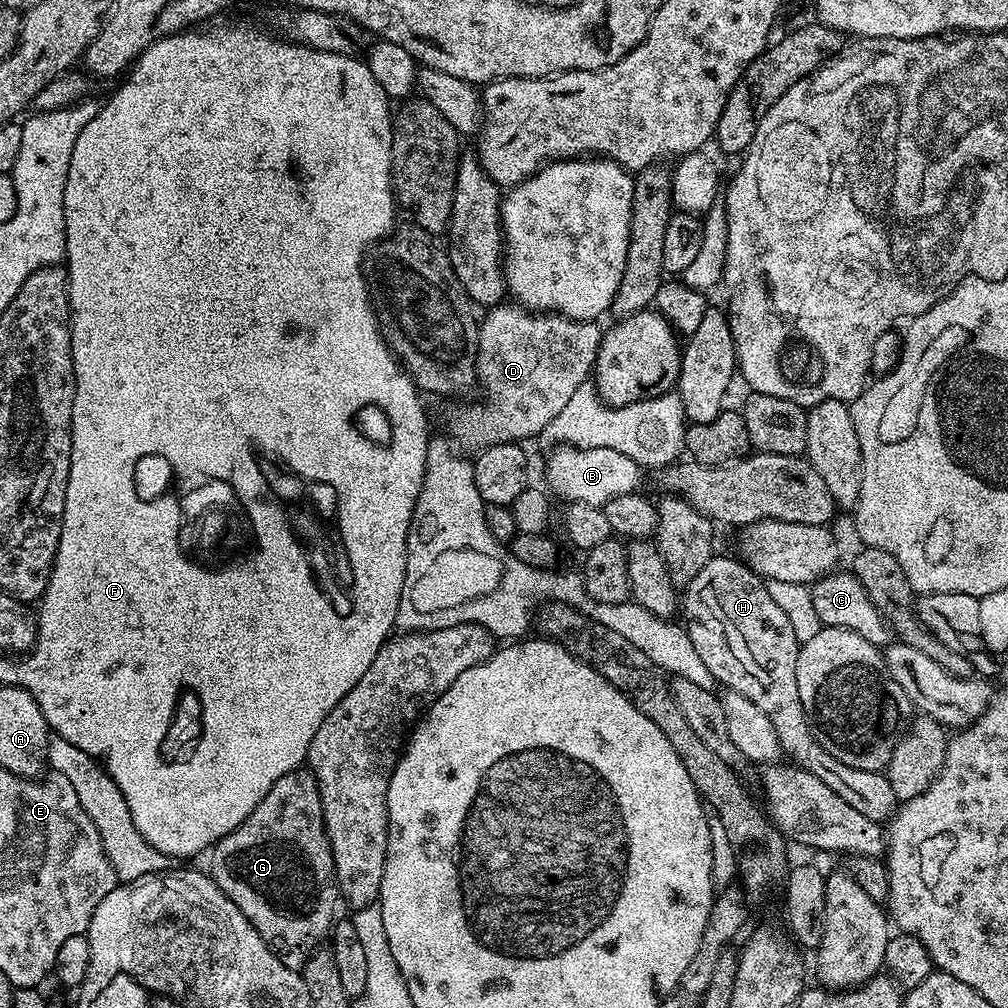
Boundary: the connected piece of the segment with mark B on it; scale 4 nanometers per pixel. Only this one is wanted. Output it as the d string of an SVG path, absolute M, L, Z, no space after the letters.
M561 444L553 447L551 451L548 456L547 487L553 493L556 491L564 502L577 500L590 502L590 506L603 506L610 498L618 498L618 494L630 494L641 487L641 465L626 458L626 454L618 454L618 450L572 448L568 444Z

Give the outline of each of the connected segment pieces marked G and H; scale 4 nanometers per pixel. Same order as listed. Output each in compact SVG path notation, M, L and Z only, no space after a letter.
M301 766L278 778L250 818L214 845L211 856L210 875L226 898L242 910L285 966L303 969L331 933L338 901L336 867L315 774Z
M713 555L698 570L698 574L682 592L683 623L688 630L698 658L706 662L710 674L730 692L750 698L774 726L783 755L795 767L804 768L818 778L838 798L842 798L854 810L866 814L866 818L887 822L892 819L898 801L894 786L890 786L884 772L858 770L838 762L818 742L816 733L804 712L802 698L798 698L798 654L802 641L794 634L790 618L770 598L767 583L757 576L743 560Z

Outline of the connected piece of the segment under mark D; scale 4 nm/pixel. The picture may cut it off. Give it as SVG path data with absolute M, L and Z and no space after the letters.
M501 302L487 309L478 324L476 338L476 378L488 397L484 404L460 402L448 420L447 431L457 445L476 444L477 449L490 444L525 442L531 436L539 437L550 422L566 407L574 390L589 379L596 367L596 351L602 335L601 325L587 320L571 320L550 312L529 312L512 302Z

